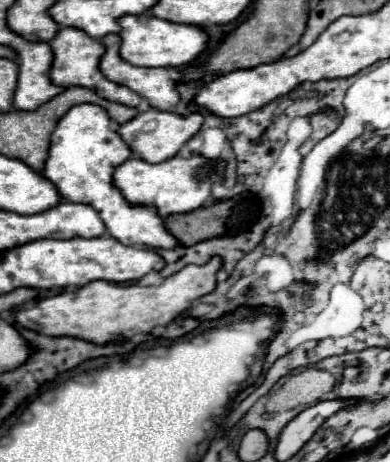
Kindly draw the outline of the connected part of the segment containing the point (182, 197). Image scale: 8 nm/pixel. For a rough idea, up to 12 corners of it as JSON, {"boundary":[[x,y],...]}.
{"boundary":[[201,154],[117,166],[113,184],[129,204],[159,216],[211,202],[225,160]]}

